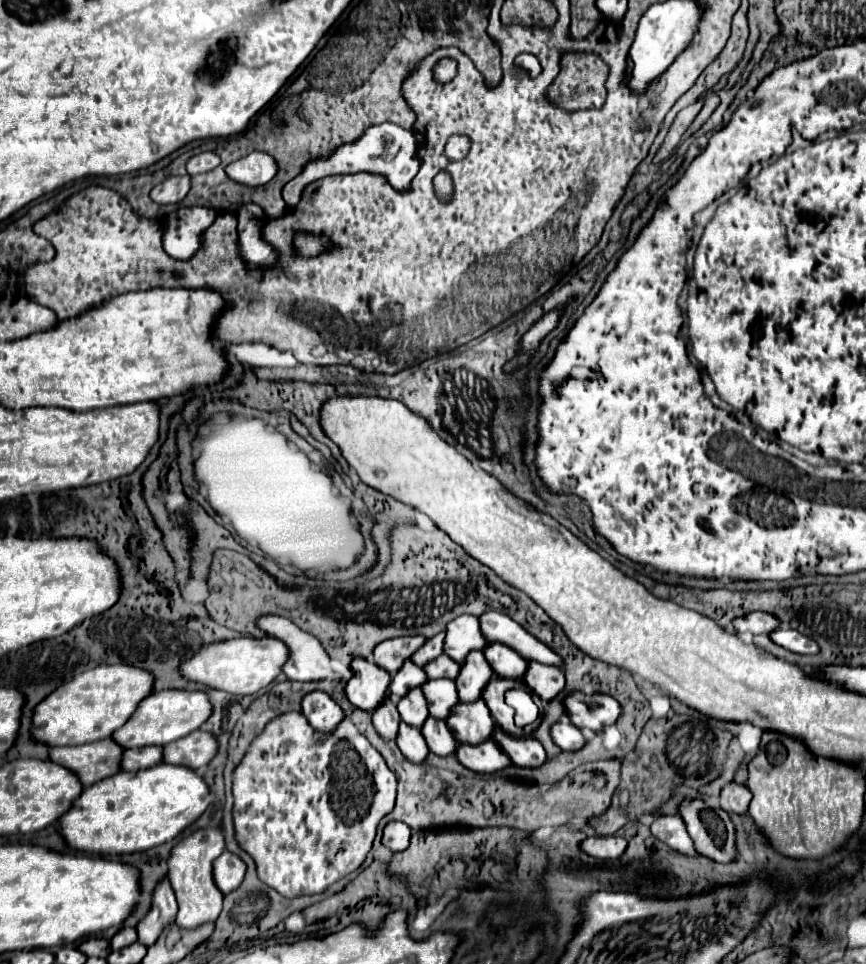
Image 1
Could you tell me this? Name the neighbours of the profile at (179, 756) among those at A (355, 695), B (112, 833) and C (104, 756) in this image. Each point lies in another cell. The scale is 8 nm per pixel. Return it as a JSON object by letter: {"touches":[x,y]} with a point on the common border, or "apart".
{"A":"apart","B":{"touches":[180,765]},"C":"apart"}

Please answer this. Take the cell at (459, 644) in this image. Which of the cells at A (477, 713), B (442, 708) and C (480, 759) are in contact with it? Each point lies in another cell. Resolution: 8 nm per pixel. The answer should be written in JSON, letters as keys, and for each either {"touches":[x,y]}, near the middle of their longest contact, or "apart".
{"A":"apart","B":"apart","C":"apart"}

